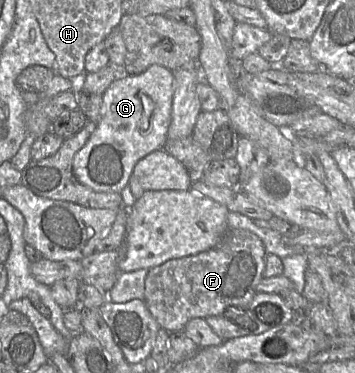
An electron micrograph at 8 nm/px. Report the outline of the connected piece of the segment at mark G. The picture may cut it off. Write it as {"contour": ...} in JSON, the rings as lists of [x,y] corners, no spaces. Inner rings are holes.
{"contour":[[[151,65],[136,75],[119,74],[103,93],[97,128],[73,159],[76,179],[94,191],[120,194],[137,162],[163,149],[172,120],[173,93],[173,73],[163,66]]]}

